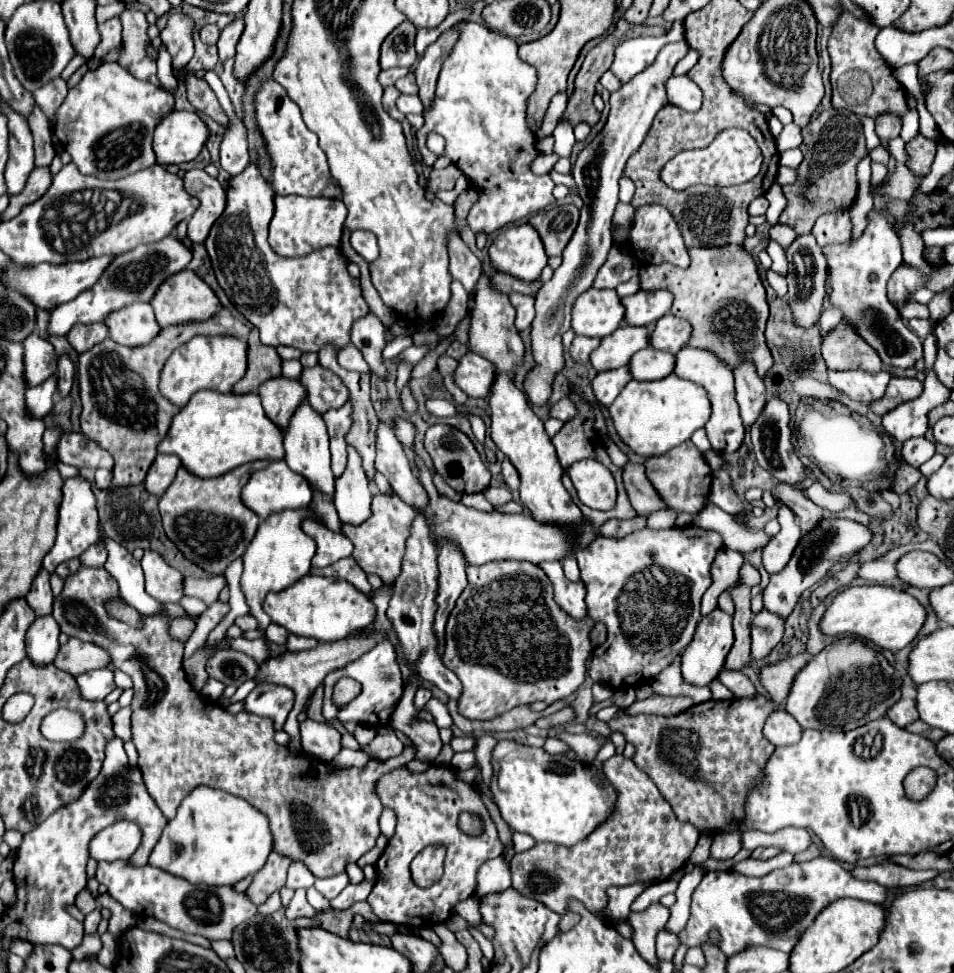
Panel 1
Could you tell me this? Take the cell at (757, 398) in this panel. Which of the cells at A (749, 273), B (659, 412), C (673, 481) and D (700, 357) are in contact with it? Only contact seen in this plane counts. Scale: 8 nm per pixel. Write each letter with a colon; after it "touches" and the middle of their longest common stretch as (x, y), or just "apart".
A: touches (754, 367)
B: apart
C: apart
D: touches (737, 401)

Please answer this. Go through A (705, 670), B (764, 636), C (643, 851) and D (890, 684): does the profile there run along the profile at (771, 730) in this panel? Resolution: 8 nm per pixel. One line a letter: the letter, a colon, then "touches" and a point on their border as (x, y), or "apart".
A: apart
B: apart
C: apart
D: touches (792, 717)

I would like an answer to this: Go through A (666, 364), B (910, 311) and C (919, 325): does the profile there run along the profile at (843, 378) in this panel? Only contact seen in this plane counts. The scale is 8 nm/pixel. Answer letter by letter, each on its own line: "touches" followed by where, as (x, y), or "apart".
A: apart
B: apart
C: apart

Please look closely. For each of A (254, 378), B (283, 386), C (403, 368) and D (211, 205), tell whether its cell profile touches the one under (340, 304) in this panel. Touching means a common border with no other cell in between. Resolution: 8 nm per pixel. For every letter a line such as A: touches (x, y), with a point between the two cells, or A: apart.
A: touches (261, 341)
B: apart
C: apart
D: touches (219, 216)

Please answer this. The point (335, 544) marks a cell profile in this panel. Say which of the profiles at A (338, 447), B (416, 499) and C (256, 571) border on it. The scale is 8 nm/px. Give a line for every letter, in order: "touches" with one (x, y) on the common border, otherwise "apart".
A: apart
B: apart
C: touches (309, 536)

